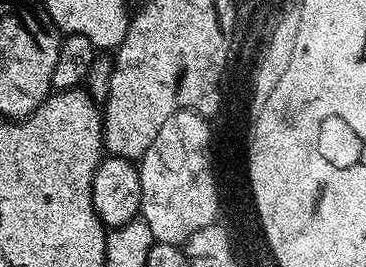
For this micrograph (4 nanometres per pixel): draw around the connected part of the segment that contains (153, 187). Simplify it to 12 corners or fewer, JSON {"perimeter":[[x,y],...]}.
{"perimeter":[[176,112],[138,166],[140,218],[181,244],[220,211],[206,125]]}

